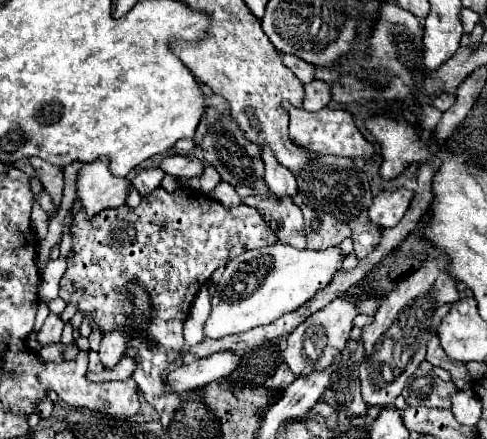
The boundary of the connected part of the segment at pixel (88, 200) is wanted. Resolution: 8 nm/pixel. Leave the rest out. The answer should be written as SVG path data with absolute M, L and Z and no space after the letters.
M97 159L79 169L75 201L81 203L81 211L87 217L93 217L103 209L115 209L123 205L129 185L129 179L111 175L105 159Z

